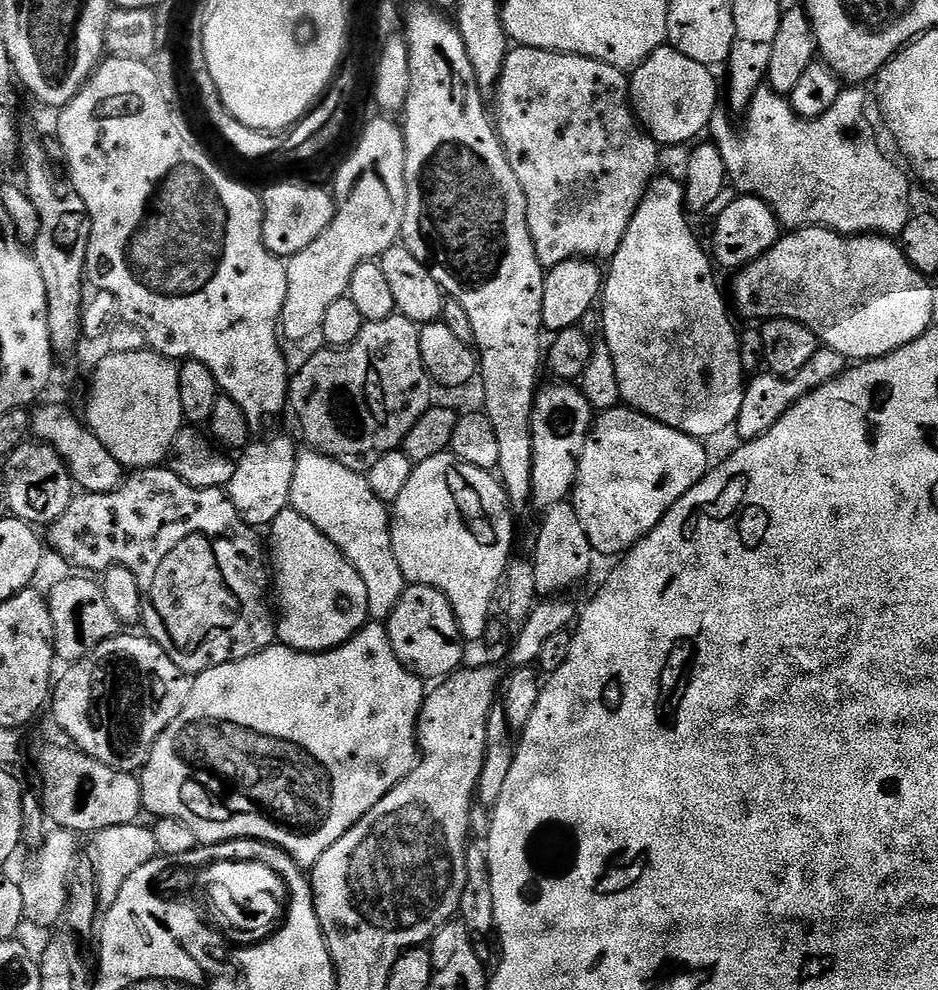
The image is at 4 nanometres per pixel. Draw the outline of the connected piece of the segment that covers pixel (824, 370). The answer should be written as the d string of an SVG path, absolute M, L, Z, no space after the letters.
M820 346L817 347L814 358L810 358L810 362L806 362L806 366L802 366L796 376L776 376L767 370L761 371L761 376L756 376L753 380L751 377L744 385L742 410L738 410L734 432L744 442L762 438L766 430L770 430L770 426L774 426L774 422L778 422L778 418L782 418L782 414L790 410L790 406L794 406L802 398L806 398L806 394L818 390L820 386L826 386L826 382L838 378L845 370L846 361L842 354L838 354L838 350Z

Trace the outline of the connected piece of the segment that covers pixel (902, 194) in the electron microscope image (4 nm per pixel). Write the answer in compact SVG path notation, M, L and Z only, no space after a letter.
M767 86L754 94L748 111L743 113L744 125L740 132L736 132L736 124L727 111L718 110L714 113L706 132L712 135L709 136L711 143L718 146L718 154L722 154L722 162L726 162L726 174L731 187L736 187L735 191L741 196L753 196L766 202L776 219L788 230L829 228L841 236L879 234L889 238L899 237L906 222L914 215L912 200L908 197L909 173L888 160L887 154L880 149L864 117L864 107L870 104L870 96L860 88L863 87L845 87L838 102L834 102L826 114L813 120L800 119L791 103Z

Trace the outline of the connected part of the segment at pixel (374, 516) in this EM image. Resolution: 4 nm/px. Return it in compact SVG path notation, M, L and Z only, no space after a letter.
M304 450L297 455L294 466L294 478L290 486L290 507L302 518L314 522L318 530L338 548L341 554L352 564L354 570L361 575L366 584L366 599L369 603L368 614L373 621L387 621L388 615L398 606L406 587L402 570L398 566L396 556L392 552L392 525L390 523L389 505L383 504L370 490L367 475L342 466L342 462L334 462L334 458L323 456L321 452Z

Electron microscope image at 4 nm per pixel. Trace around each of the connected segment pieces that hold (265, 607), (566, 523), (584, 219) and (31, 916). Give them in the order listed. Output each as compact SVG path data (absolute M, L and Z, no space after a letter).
M168 466L138 468L131 474L125 475L119 489L115 492L84 492L73 495L66 514L62 514L62 518L58 518L51 524L47 532L46 540L51 551L53 548L72 567L69 569L79 570L84 574L103 574L107 568L121 564L126 566L126 570L130 570L130 574L134 574L134 578L138 578L138 590L142 590L142 614L140 618L143 631L149 640L162 646L162 650L171 658L174 666L178 666L186 673L199 674L214 666L245 660L277 643L277 617L274 615L274 608L270 603L270 568L266 563L265 545L262 543L261 537L260 540L256 537L259 536L257 529L251 528L240 517L238 510L234 510L234 502L228 497L224 488L196 489L184 482Z
M571 503L556 504L543 513L544 521L540 524L540 533L536 536L536 553L530 556L534 565L534 582L536 591L541 597L551 598L567 593L567 588L580 584L588 576L592 568L594 553L590 546L590 538L586 538L586 530L582 530L582 522L578 522L578 514L573 510Z
M516 46L509 51L506 62L502 66L500 81L494 89L495 96L494 127L500 134L500 144L510 162L510 170L514 170L514 178L518 178L518 186L522 186L522 194L526 194L526 214L530 226L530 238L534 242L534 254L538 254L540 265L547 270L567 260L611 261L626 234L626 226L630 226L630 218L634 218L634 210L638 210L642 198L647 194L649 186L662 168L661 145L657 144L655 138L644 131L633 113L630 103L630 80L625 69L615 68L589 56L575 56L569 52L551 52L550 50Z
M52 828L49 829L44 836L44 841L37 849L35 853L36 860L32 869L25 870L22 878L19 877L18 883L22 890L22 904L24 919L37 924L37 926L44 928L52 928L56 923L58 924L64 915L65 906L67 904L70 890L68 883L71 881L71 874L76 866L78 860L78 854L80 848L78 846L79 837L70 831L66 831L64 828Z

